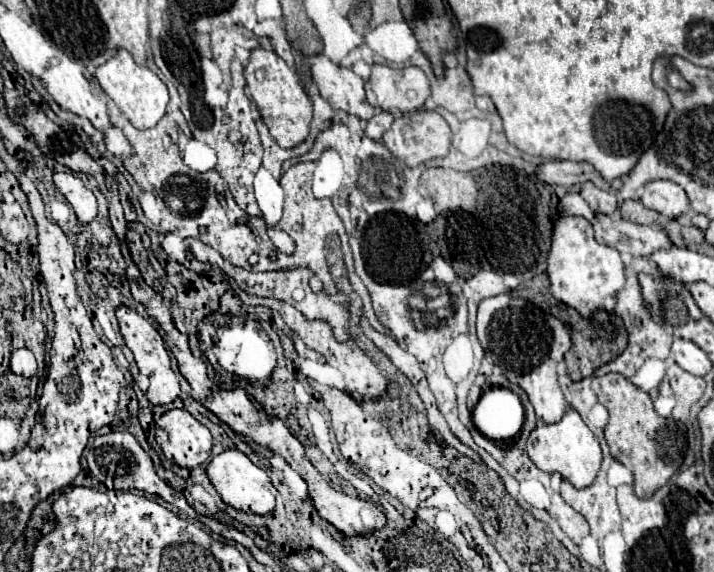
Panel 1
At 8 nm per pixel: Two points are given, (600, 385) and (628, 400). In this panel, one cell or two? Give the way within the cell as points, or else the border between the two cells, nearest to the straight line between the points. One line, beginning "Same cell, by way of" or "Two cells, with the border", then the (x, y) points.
Same cell, by way of (624, 388)

